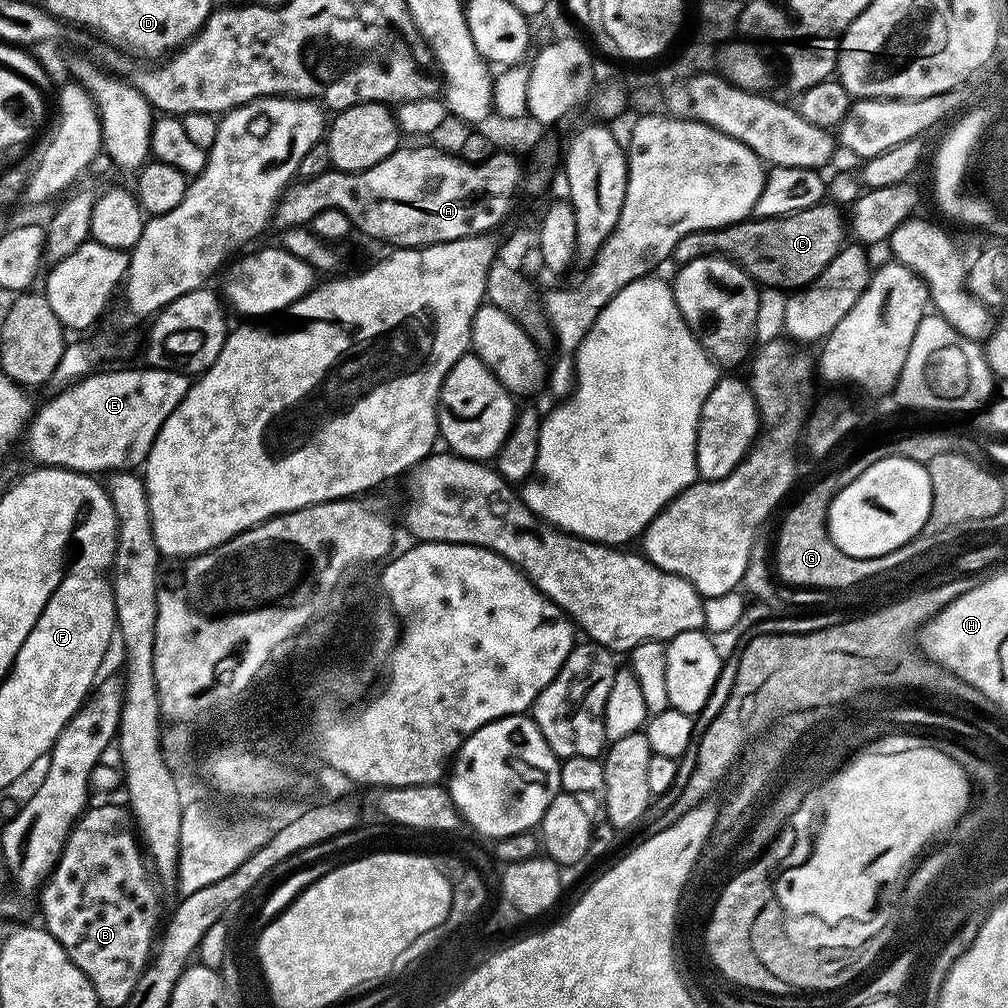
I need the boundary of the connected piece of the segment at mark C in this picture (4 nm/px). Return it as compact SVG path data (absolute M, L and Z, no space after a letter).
M821 202L788 216L749 218L724 228L695 231L678 240L670 258L679 266L695 258L723 255L739 264L761 287L799 290L815 281L844 246L848 226L840 211L835 203Z

